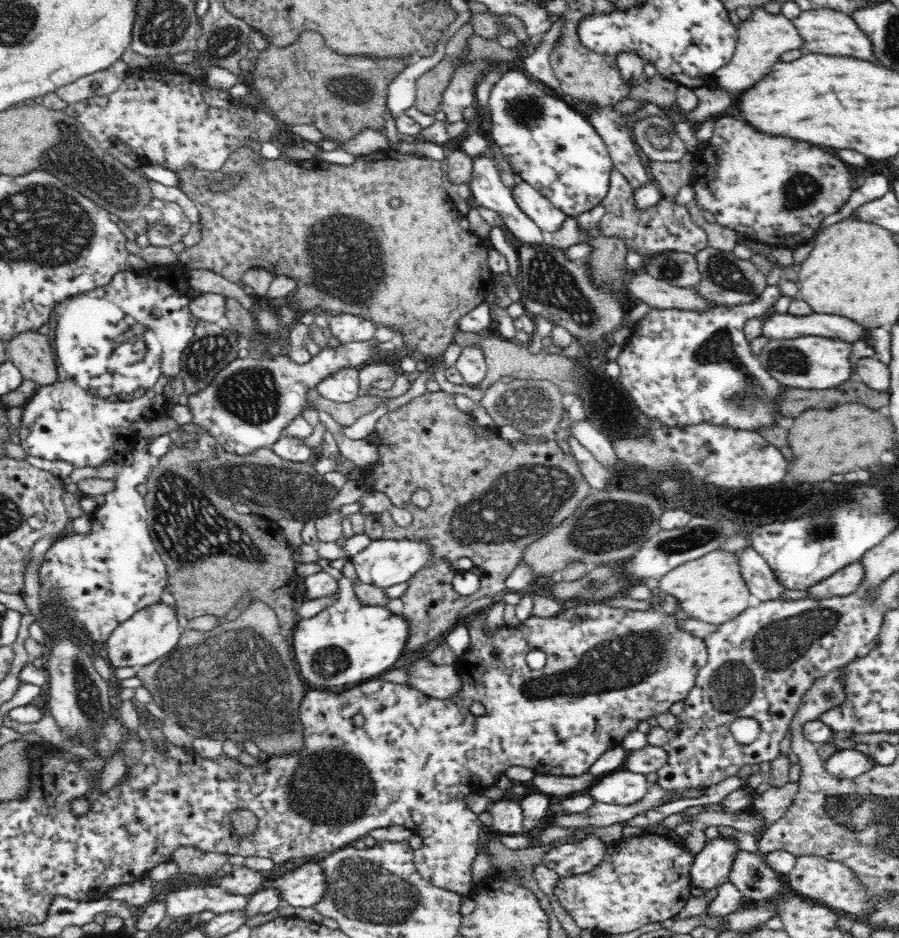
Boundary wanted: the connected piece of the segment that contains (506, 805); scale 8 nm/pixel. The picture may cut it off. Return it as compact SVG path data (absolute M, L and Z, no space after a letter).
M496 801L486 805L492 814L494 830L507 834L518 835L523 832L523 810L520 803L515 801Z

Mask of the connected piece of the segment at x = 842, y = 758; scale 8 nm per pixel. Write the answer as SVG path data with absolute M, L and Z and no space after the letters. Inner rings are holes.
M837 750L825 760L826 772L838 779L854 779L857 776L871 771L875 767L875 760L858 750Z

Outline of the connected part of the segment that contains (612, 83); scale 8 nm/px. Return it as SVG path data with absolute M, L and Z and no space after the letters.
M558 38L558 43L550 56L550 65L560 84L560 95L570 96L577 101L612 107L629 96L630 87L618 74L617 60L611 56L601 56L590 52L580 43L579 38Z

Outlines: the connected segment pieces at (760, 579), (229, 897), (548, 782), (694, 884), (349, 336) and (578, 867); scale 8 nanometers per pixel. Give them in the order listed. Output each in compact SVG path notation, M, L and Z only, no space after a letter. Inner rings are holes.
M750 545L734 555L750 594L761 601L767 601L776 600L784 592L785 588L778 583L768 564Z
M209 883L199 886L186 884L164 896L166 916L176 919L179 916L190 916L204 911L210 911L215 915L242 911L249 897L230 894L219 885L212 887Z
M584 773L580 776L554 776L535 774L532 784L538 791L546 792L552 797L562 796L564 798L586 792L596 782L594 775Z
M712 839L696 856L691 870L691 888L713 891L729 880L729 872L738 846L728 839Z
M352 313L328 316L328 327L340 344L366 342L373 338L376 326L372 321Z
M590 833L573 843L551 848L543 858L543 865L559 876L584 874L594 870L606 856L608 844Z

